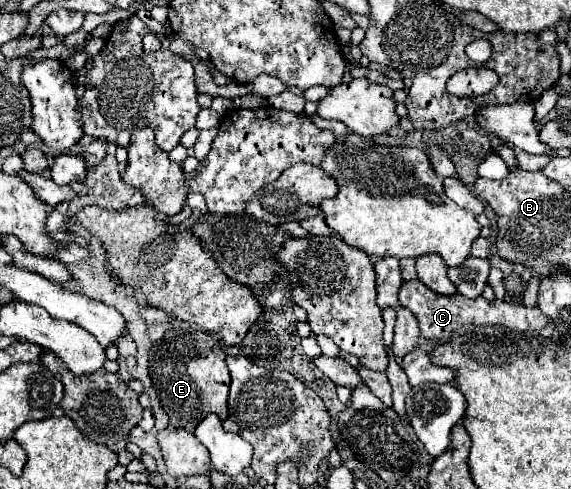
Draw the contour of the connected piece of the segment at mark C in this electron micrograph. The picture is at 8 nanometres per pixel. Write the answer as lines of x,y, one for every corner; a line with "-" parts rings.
505,276
503,278
503,286
505,290
509,292
511,296
511,302
505,302
505,300
497,300
497,306
485,298
463,298
461,294
455,294
455,296
441,296
441,294
435,294
433,290
429,290
423,282
419,280
411,280
411,282
405,282
399,290
399,302
409,308
417,322
419,322
419,328
421,328
421,338
429,340
429,342
447,342
447,340
453,340
455,336
463,334
467,326
505,326
505,328
511,328
511,330
519,330
519,332
539,332
543,330
547,324
551,324
551,318
547,318
539,306
525,306
523,302
517,302
519,298
523,298
525,294
525,284
521,280
521,276

